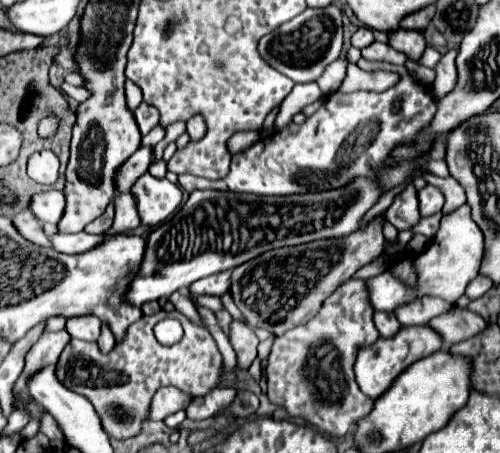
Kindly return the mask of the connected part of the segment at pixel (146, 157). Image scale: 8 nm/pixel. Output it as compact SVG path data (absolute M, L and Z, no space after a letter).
M138 148L128 162L124 162L124 166L120 166L120 170L116 170L116 192L128 192L130 186L150 168L152 162L152 148Z

